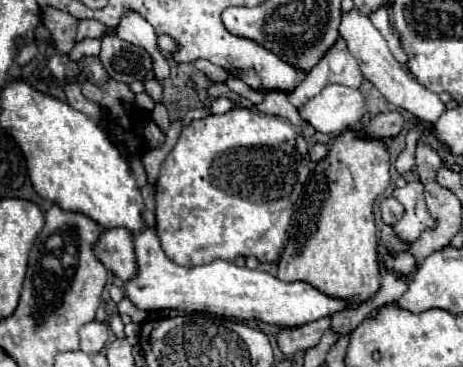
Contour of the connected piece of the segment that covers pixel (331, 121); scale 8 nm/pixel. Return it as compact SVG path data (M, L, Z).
M330 84L318 96L310 98L310 102L306 102L306 106L300 106L298 114L310 126L314 126L316 132L340 134L344 128L358 126L364 120L366 104L364 104L364 98L362 98L360 90L354 90L354 88L348 88L348 86L340 86L340 84Z

